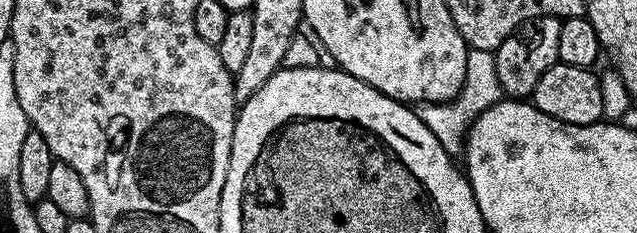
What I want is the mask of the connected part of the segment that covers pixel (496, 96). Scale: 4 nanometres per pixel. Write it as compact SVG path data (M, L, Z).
M470 49L467 56L467 72L459 93L449 102L426 102L420 107L419 113L423 124L427 124L427 128L431 128L435 140L439 140L439 144L443 144L443 148L451 156L462 153L465 135L469 133L473 121L483 112L487 112L487 108L502 101L499 72L495 72L493 55L492 50Z

